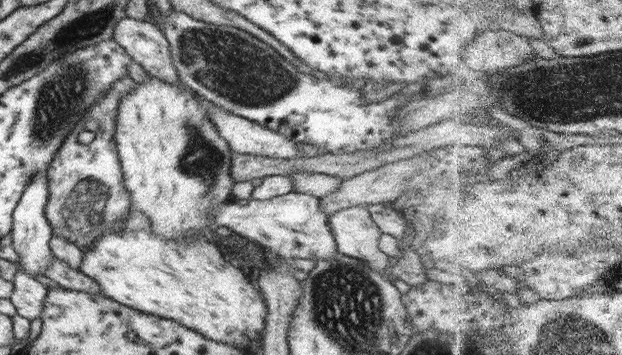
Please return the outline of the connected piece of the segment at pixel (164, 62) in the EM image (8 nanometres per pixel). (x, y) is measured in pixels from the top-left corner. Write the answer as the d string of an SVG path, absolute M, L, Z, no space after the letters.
M126 16L113 29L112 39L148 74L189 89L179 80L171 62L168 40L153 22L153 18L135 20Z

